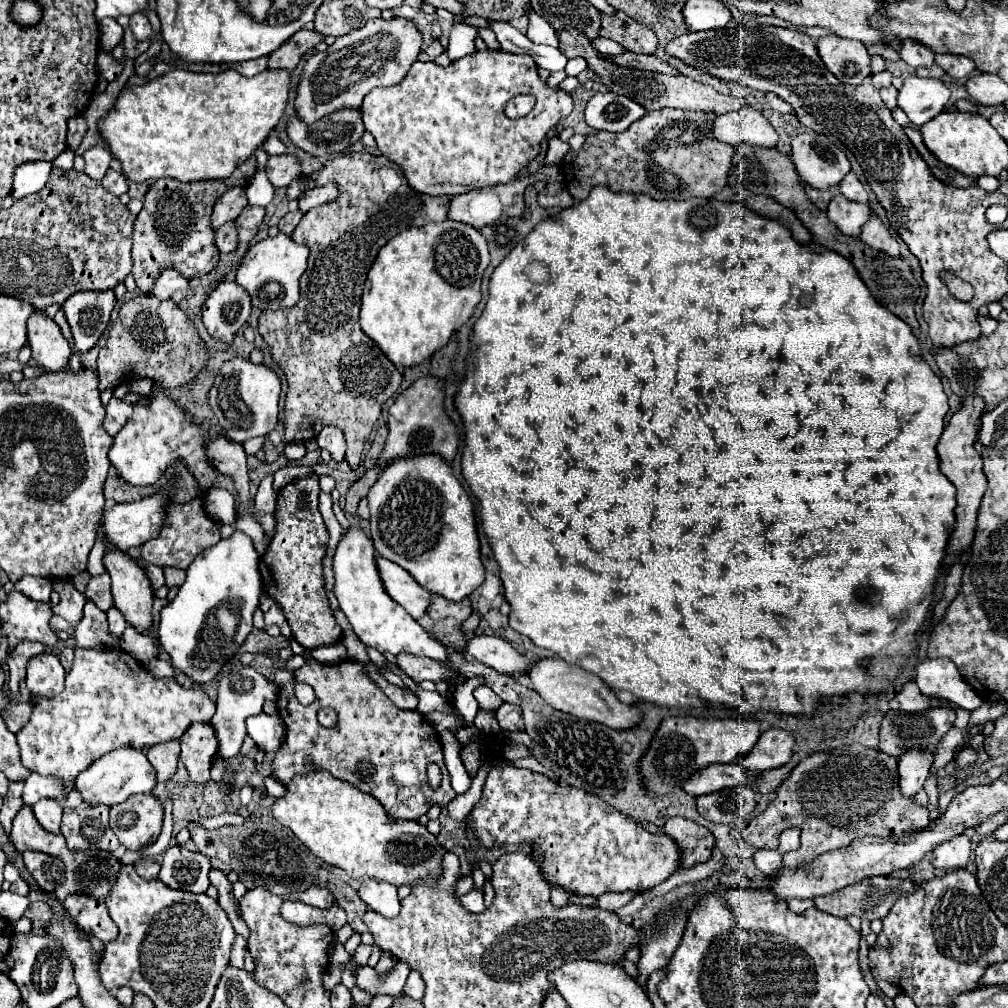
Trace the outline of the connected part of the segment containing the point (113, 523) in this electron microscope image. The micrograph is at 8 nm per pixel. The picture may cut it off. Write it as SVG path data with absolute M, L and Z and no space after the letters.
M150 496L130 504L114 504L110 510L102 512L98 530L104 534L108 550L116 548L126 552L160 534L164 512L166 504L160 496Z

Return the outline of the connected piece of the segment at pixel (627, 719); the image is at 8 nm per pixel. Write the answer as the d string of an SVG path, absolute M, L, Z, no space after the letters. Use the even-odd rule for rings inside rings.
M544 658L534 664L530 670L530 680L534 684L534 690L556 710L588 720L588 722L598 722L604 724L612 730L630 730L640 726L642 722L642 712L636 706L622 704L616 694L596 676L590 674L578 666L570 666L564 660L556 658Z

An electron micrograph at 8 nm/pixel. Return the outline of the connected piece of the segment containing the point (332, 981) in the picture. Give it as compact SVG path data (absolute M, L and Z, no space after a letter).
M330 967L324 974L323 985L328 991L331 991L337 984L341 983L342 970L339 967Z

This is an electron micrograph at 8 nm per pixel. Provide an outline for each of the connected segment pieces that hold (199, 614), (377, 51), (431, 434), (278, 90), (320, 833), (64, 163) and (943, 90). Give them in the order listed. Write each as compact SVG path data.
M236 530L230 538L222 538L216 546L212 546L212 548L204 550L200 556L196 556L196 560L194 560L194 562L188 566L188 570L186 570L186 582L180 586L176 598L162 610L162 622L160 622L160 628L158 628L158 644L160 644L160 648L170 656L170 662L174 664L174 668L180 670L180 672L184 672L186 676L190 676L194 682L198 682L198 684L208 684L208 682L218 674L218 670L238 652L238 648L244 644L246 636L252 632L252 616L254 616L254 612L256 612L256 608L258 608L258 598L260 598L260 594L262 594L262 576L260 576L258 564L260 564L260 556L258 556L258 552L254 550L252 538L246 536L244 532L238 532L238 530Z
M408 18L368 20L364 28L336 38L326 52L312 54L296 86L296 114L302 122L312 124L340 108L360 108L364 96L380 86L394 86L404 80L410 66L422 50L422 34Z
M432 376L416 380L396 398L396 402L388 410L388 438L386 438L386 448L378 460L380 468L384 468L396 458L422 456L422 454L438 454L448 464L454 460L458 452L458 432L456 426L450 422L450 418L444 414L442 398L444 398L442 382Z
M174 68L142 86L124 88L110 112L98 120L98 132L112 156L120 160L122 174L130 182L152 182L160 178L176 178L180 182L218 180L230 176L236 166L262 146L284 114L288 92L290 74L284 70L264 70L252 78L244 78L236 70L196 74Z
M314 770L308 774L298 774L286 784L286 794L272 804L272 816L286 828L290 828L308 850L330 866L342 868L350 878L374 878L388 884L422 884L432 882L440 876L440 862L446 854L444 846L436 846L436 838L426 830L426 826L410 820L392 820L386 816L384 808L374 796L360 792L356 786L334 778L326 770Z
M66 148L54 161L53 165L54 167L63 169L63 170L69 170L73 168L73 162L75 158L74 151L70 150L69 148Z
M910 76L900 88L898 106L906 112L912 124L922 126L940 112L944 112L948 98L950 90L940 80Z

